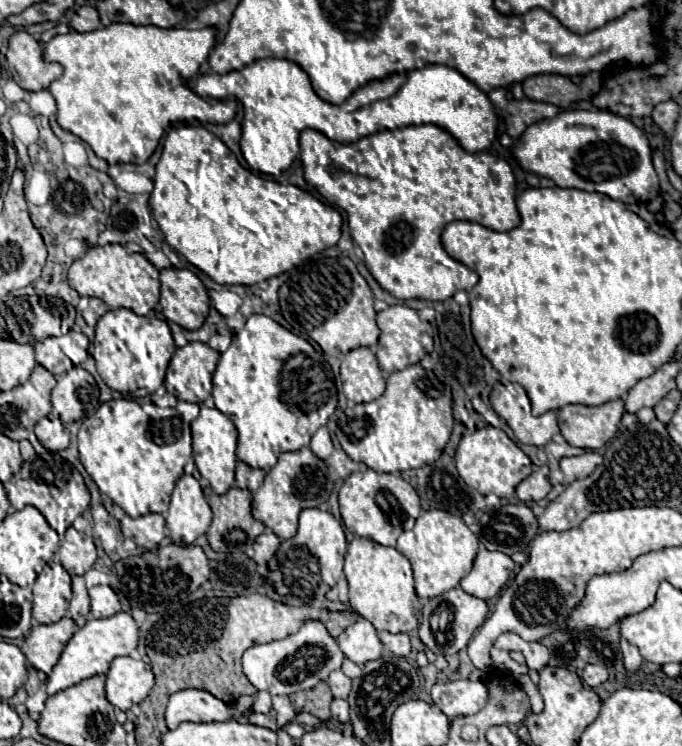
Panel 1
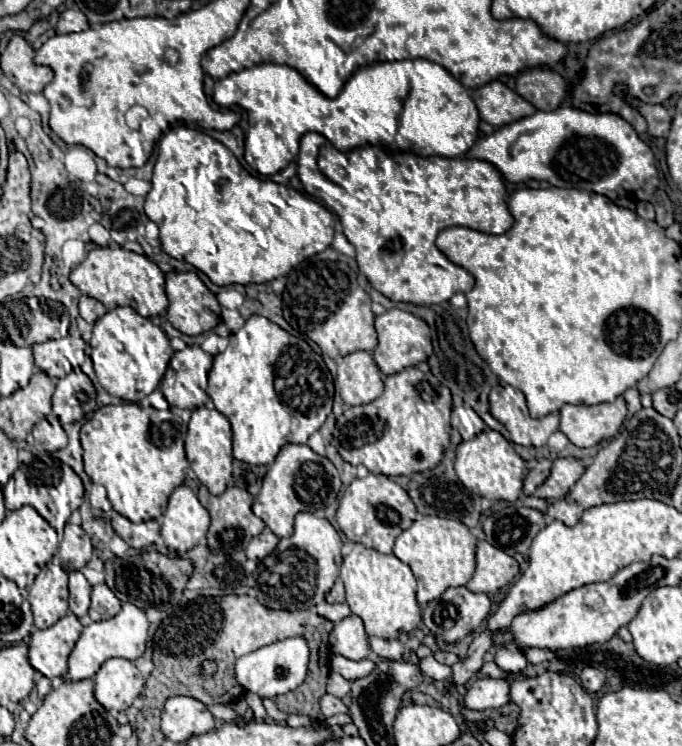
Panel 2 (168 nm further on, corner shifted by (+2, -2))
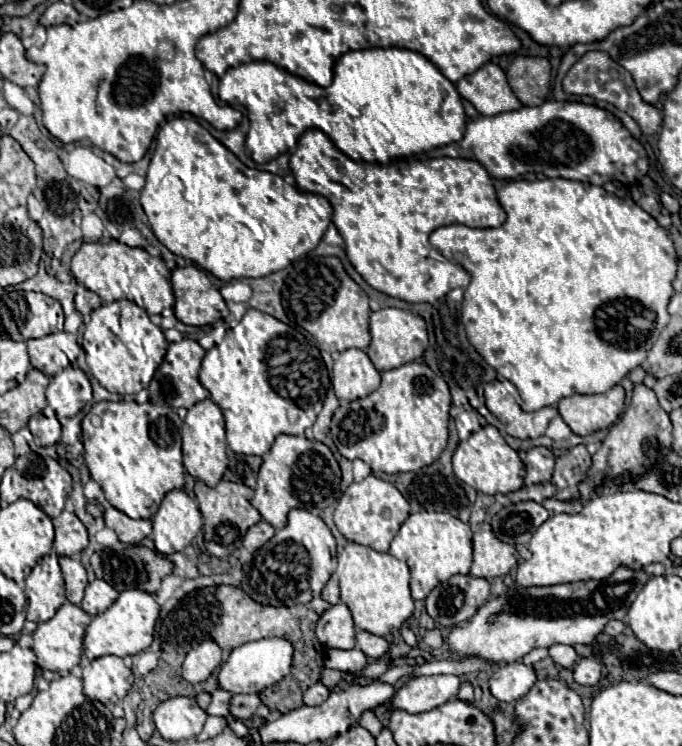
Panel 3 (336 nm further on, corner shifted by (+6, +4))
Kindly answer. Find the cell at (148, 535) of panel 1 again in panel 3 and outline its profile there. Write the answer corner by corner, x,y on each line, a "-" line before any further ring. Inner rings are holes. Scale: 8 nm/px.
106,506
104,522
126,544
140,544
152,532
152,520
132,520
112,506

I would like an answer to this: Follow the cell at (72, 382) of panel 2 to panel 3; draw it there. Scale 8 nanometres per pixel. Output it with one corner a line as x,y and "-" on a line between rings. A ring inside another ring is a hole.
64,352
62,366
64,370
60,374
47,376
50,384
46,388
46,400
54,408
58,420
76,416
88,402
92,402
90,380
80,368
73,368

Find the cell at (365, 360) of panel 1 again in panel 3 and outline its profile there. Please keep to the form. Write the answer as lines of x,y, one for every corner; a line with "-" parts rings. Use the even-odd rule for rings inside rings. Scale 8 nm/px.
348,348
338,354
332,372
332,386
340,400
358,400
374,392
380,384
380,372
370,362
368,354
358,348

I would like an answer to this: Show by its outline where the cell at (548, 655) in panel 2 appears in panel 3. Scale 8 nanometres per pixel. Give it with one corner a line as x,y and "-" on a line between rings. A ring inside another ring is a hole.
554,644
548,648
550,650
550,658
560,664
562,668
572,668
576,662
576,652
572,646
564,646
564,644

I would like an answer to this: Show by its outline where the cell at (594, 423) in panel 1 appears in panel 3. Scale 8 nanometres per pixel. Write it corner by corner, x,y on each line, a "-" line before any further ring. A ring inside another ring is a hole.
618,384
606,394
582,396
574,394
558,402
562,420
578,436
610,428
624,410
624,388

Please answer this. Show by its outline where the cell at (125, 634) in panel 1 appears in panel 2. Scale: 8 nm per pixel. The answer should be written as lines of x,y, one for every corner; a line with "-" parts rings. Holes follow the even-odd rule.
126,602
122,604
122,610
110,618
110,620
102,620
102,622
92,622
90,626
84,628
82,636
78,638
72,654
70,654
70,660
68,660
68,678
70,680
84,680
84,678
92,678
100,666
108,660
108,658
114,658
114,656
120,656
120,658
126,658
126,660
136,660
144,654
146,650
146,638
148,638
148,618
146,614

